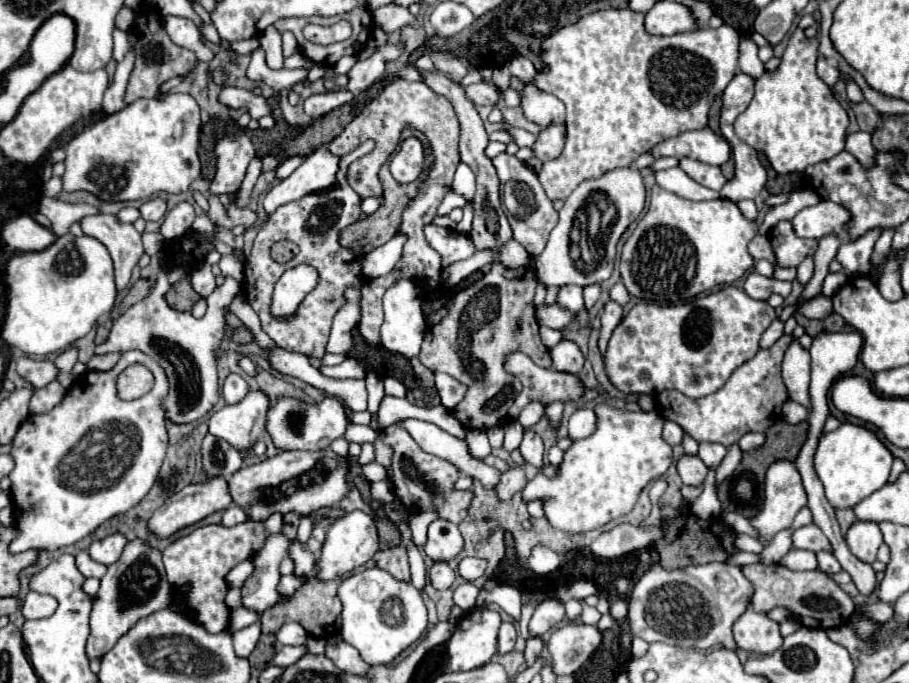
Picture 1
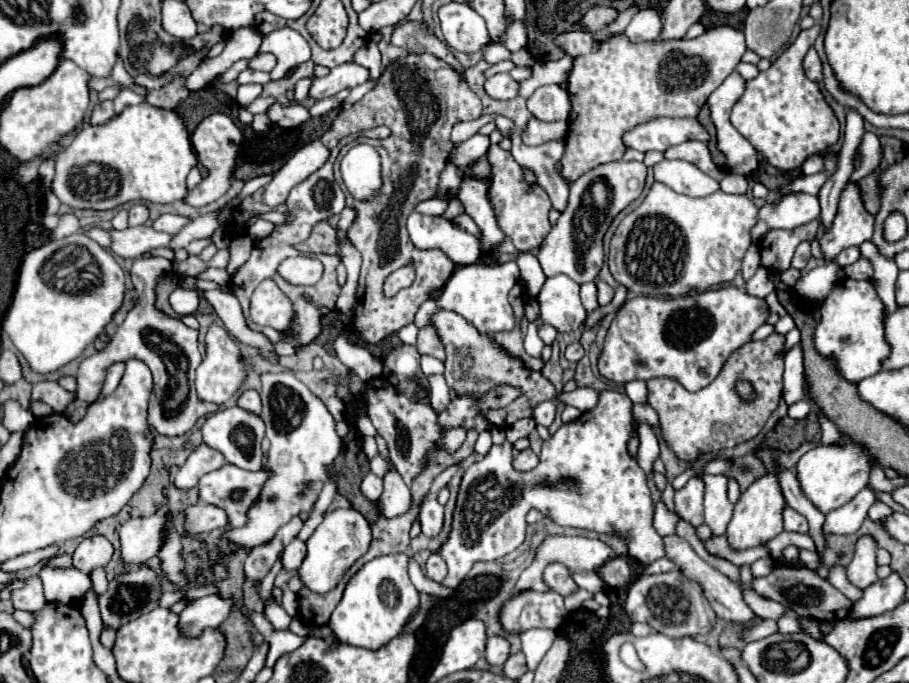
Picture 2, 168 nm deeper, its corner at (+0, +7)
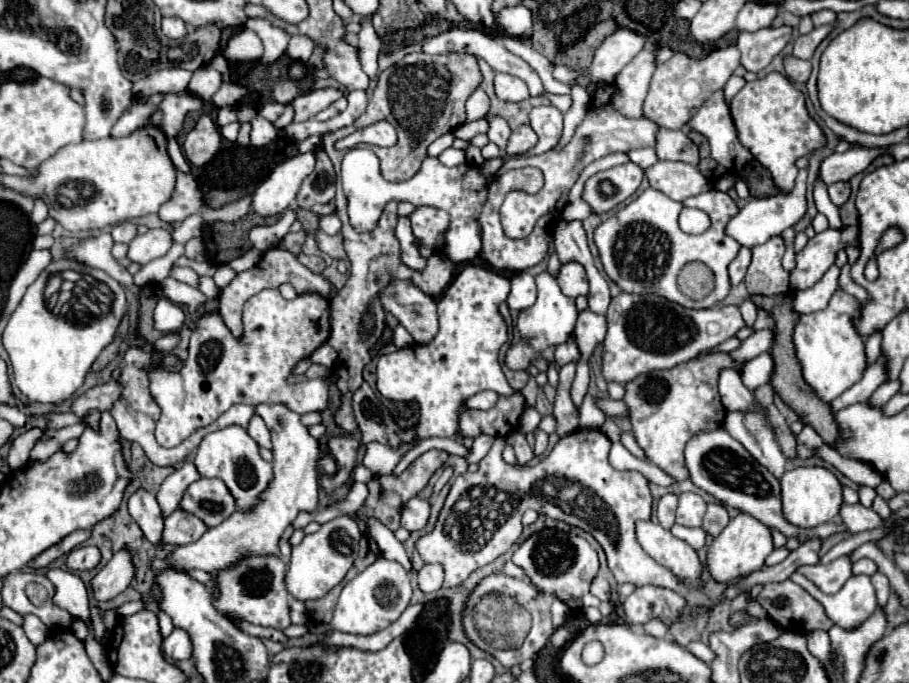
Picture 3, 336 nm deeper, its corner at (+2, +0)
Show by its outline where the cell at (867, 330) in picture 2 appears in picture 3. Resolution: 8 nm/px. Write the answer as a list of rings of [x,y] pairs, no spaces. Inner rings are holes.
[[[838,289],[828,307],[822,311],[814,311],[808,315],[800,315],[794,327],[794,349],[796,359],[802,367],[802,377],[806,385],[822,399],[830,403],[846,389],[850,389],[858,379],[862,379],[866,369],[866,355],[864,355],[864,339],[856,333],[852,321],[856,321],[860,313],[860,303],[852,295]]]

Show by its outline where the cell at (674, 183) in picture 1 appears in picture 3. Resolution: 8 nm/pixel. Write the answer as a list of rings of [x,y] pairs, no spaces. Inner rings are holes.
[[[658,161],[652,167],[648,167],[644,173],[650,181],[650,187],[666,193],[674,201],[684,201],[688,197],[712,189],[708,179],[698,171],[698,167],[690,163]]]

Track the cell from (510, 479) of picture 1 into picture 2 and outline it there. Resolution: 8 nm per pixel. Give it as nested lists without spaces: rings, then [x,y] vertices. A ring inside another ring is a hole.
[[[528,448],[528,450],[522,450],[522,452],[514,458],[514,468],[516,468],[518,472],[528,472],[528,470],[532,470],[536,464],[538,464],[538,456],[532,454],[530,448]]]

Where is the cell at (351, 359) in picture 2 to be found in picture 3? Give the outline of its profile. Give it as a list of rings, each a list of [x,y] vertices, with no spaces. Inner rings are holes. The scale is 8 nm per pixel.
[[[320,215],[318,217],[318,229],[326,235],[336,235],[340,231],[340,227],[342,227],[342,223],[336,215]]]

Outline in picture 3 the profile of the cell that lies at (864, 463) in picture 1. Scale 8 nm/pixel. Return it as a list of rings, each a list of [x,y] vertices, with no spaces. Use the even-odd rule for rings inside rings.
[[[794,467],[780,477],[782,485],[782,515],[788,523],[804,529],[834,521],[842,507],[842,485],[832,471],[824,467]]]

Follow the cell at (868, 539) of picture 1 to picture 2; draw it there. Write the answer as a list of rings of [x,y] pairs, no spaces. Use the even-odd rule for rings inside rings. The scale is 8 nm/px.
[[[866,534],[866,536],[860,536],[856,540],[856,550],[854,550],[854,558],[848,566],[848,580],[858,586],[858,588],[866,588],[870,586],[872,582],[876,582],[876,540]]]

